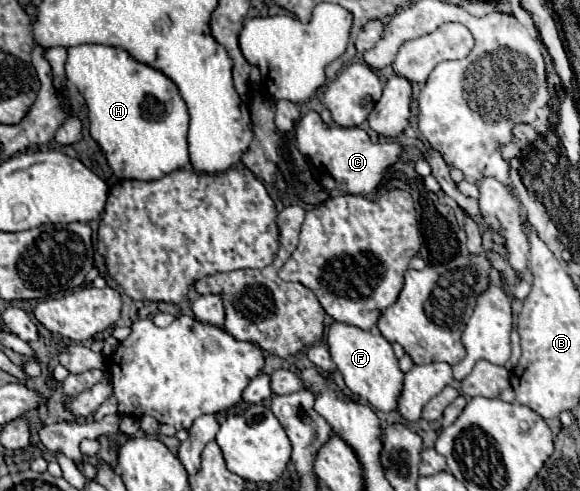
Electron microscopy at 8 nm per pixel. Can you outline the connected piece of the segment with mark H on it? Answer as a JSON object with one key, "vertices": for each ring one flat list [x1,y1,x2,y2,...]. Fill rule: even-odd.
{"vertices":[[109,45,69,47,67,81,79,89,89,109,89,133,121,179,153,181,189,165,189,113,177,85,159,69]]}

